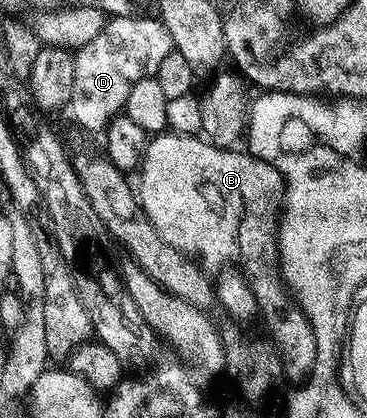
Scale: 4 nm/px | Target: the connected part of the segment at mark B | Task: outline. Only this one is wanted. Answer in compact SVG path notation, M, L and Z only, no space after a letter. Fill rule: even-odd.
M163 132L157 136L151 137L149 141L147 141L146 155L142 157L142 164L137 177L138 176L138 186L136 182L136 197L140 203L141 213L144 215L145 221L150 222L152 228L156 228L156 232L161 236L162 242L166 246L176 248L187 259L197 260L207 271L214 270L213 272L218 272L223 268L235 266L243 277L246 278L246 283L252 288L252 296L256 296L256 304L258 305L261 321L266 321L266 330L270 333L270 335L268 335L269 341L282 358L283 375L285 375L287 379L297 380L307 367L314 367L316 364L316 353L314 350L314 340L313 337L311 337L312 324L306 318L306 313L298 307L290 291L287 290L278 265L278 223L280 221L280 203L284 197L282 173L272 164L268 164L264 160L254 157L254 155L249 152L243 152L243 154L241 154L238 148L214 146L211 142L207 142L201 137L192 134Z

